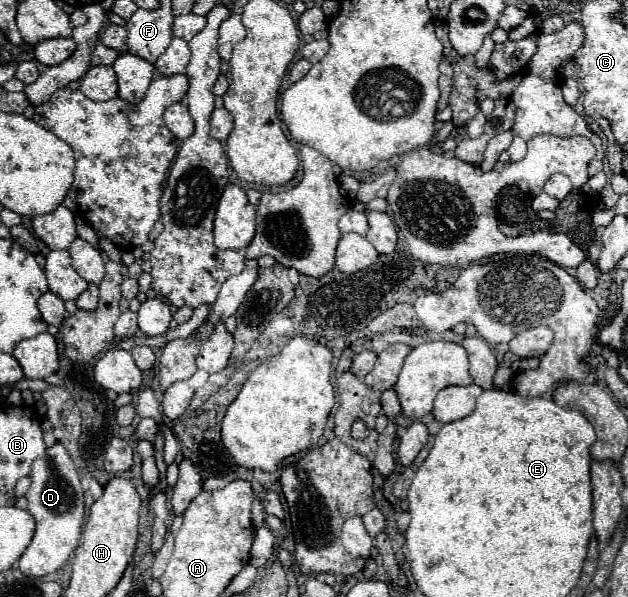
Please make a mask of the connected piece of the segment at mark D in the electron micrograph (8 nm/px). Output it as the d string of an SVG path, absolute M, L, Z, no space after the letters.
M60 442L50 446L46 450L46 456L34 460L30 478L32 486L26 498L28 512L36 520L36 532L32 536L30 546L20 556L18 566L26 576L44 576L56 572L78 546L80 526L84 522L84 494L80 488L80 478L74 468L74 462Z

